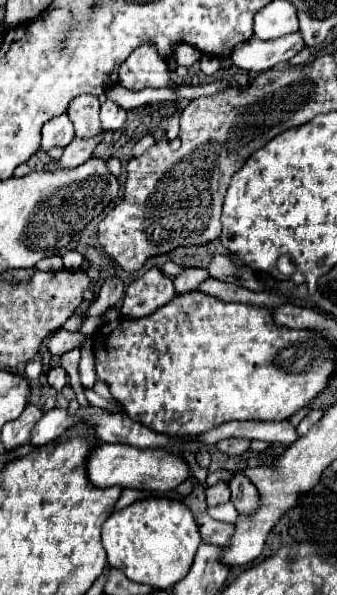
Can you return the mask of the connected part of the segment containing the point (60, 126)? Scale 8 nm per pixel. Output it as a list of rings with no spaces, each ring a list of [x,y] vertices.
[[[66,114],[46,122],[42,128],[42,150],[50,150],[54,146],[66,148],[74,140],[74,126]]]

